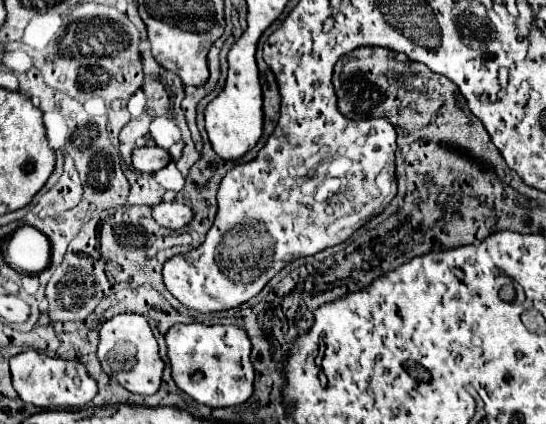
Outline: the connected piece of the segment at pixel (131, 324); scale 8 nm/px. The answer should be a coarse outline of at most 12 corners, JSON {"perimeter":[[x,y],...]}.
{"perimeter":[[146,318],[100,328],[102,370],[132,394],[158,392],[164,362]]}

